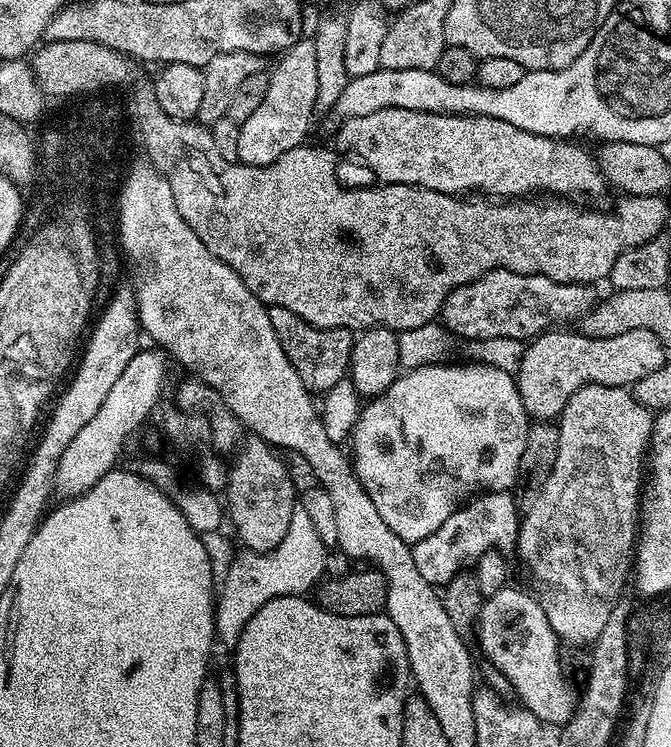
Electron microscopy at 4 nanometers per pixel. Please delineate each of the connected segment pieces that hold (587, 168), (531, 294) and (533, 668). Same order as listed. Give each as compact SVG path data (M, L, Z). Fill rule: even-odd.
M387 108L374 114L349 116L336 132L337 153L353 152L374 175L380 184L413 184L457 194L483 194L488 198L528 198L533 194L547 194L557 198L571 198L580 202L583 196L596 200L606 189L604 175L596 165L595 155L586 149L568 148L569 141L554 136L542 136L510 126L489 116L451 116L448 112L423 112ZM536 167L544 176L536 176Z
M496 268L479 276L474 282L458 286L444 300L440 308L439 319L453 337L465 340L485 340L486 338L514 338L531 341L542 332L564 326L567 320L579 321L585 312L594 306L591 287L583 284L563 284L554 282L545 276L519 276L505 268Z
M509 586L498 590L498 594L487 597L478 621L479 640L481 650L488 655L487 663L497 668L508 679L512 692L520 695L519 703L536 715L541 724L563 726L568 723L568 719L576 713L578 692L564 681L564 676L560 673L562 641L556 637L556 632L544 613L544 606L535 595L527 596L526 593L519 592L515 586Z

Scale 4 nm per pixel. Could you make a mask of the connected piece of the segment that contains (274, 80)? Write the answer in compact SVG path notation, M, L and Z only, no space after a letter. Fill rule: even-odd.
M301 38L293 48L288 49L279 57L280 65L271 69L266 86L266 98L262 98L258 110L239 124L238 130L238 161L250 166L270 166L286 154L286 150L294 150L309 138L308 127L312 124L312 116L316 112L316 75L314 74L314 42L311 38Z

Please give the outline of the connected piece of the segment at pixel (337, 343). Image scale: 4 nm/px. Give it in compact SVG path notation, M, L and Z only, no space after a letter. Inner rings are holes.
M271 306L268 309L270 323L274 325L274 334L278 334L278 342L282 342L282 350L286 350L286 358L290 358L290 366L298 370L298 378L302 378L302 386L306 386L313 394L325 394L340 379L349 375L349 364L352 360L354 332L350 328L319 328L298 314L286 310L286 306Z

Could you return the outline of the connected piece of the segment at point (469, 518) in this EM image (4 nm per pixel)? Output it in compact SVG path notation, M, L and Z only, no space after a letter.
M511 491L485 492L457 508L450 518L446 518L446 522L442 522L442 526L438 526L438 530L434 530L434 534L415 541L412 553L422 578L426 578L426 582L433 586L449 584L459 572L475 565L476 559L486 554L486 550L508 550L511 544L513 547L518 540L516 504L517 497Z

